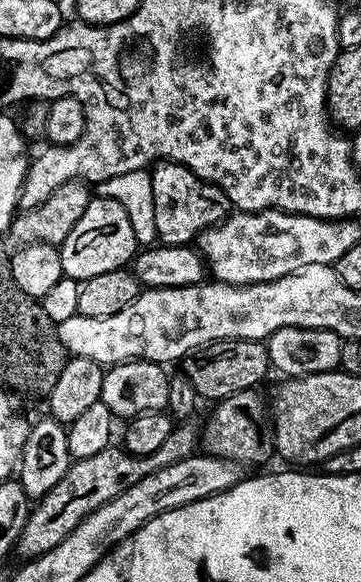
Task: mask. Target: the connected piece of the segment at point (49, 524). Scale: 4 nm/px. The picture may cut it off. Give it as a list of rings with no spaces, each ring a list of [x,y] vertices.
[[[178,421],[171,436],[167,436],[163,445],[150,454],[132,454],[120,445],[117,447],[116,444],[110,444],[86,459],[70,461],[63,480],[59,480],[59,484],[55,484],[51,492],[36,499],[35,505],[30,509],[29,518],[17,538],[16,553],[23,554],[23,558],[27,560],[46,554],[51,548],[55,548],[55,544],[65,539],[88,514],[95,512],[95,508],[115,500],[115,496],[123,496],[123,492],[127,492],[127,488],[135,488],[139,480],[198,453],[201,431],[198,423],[194,422]]]

